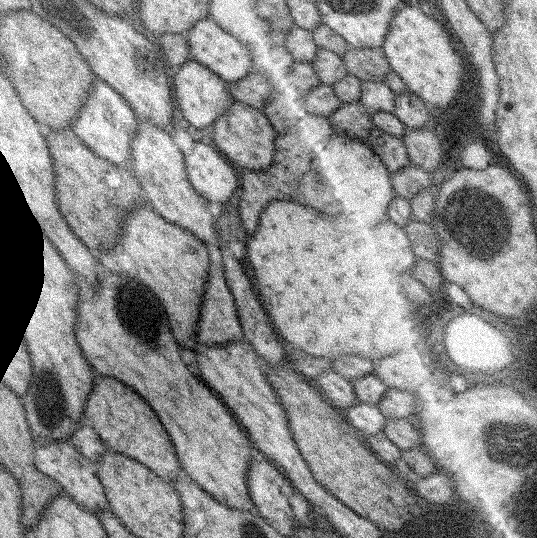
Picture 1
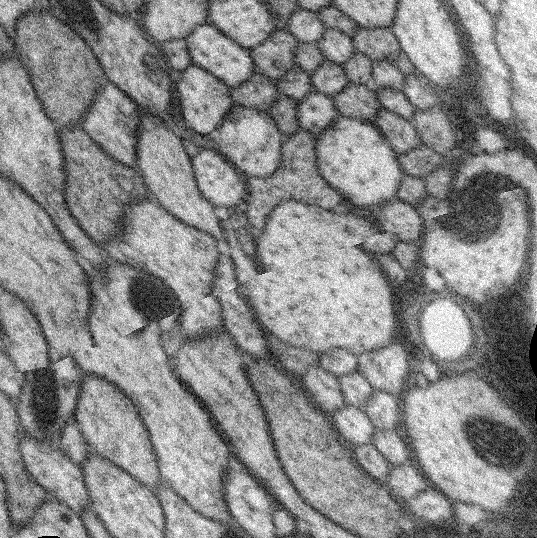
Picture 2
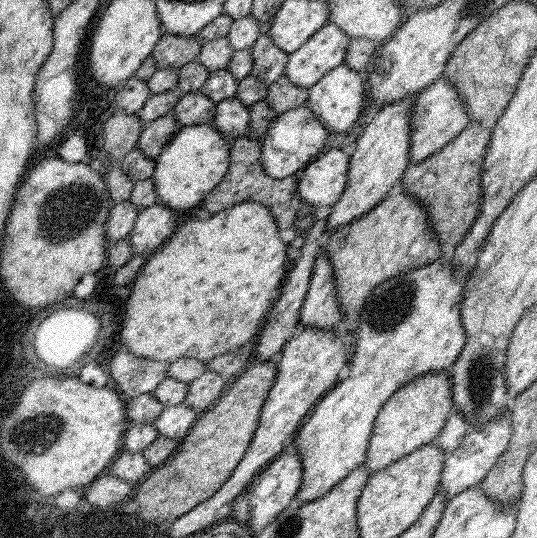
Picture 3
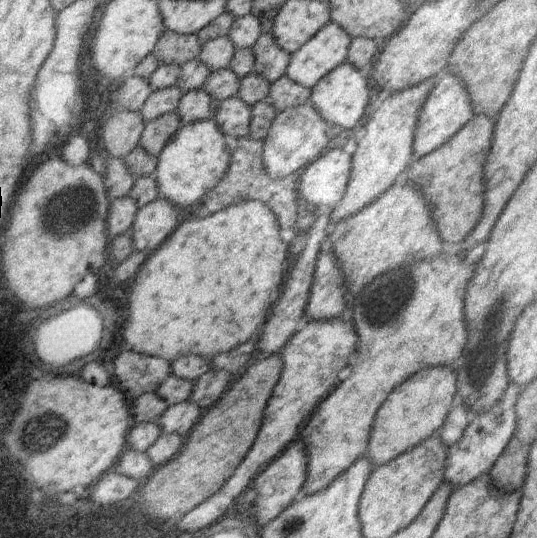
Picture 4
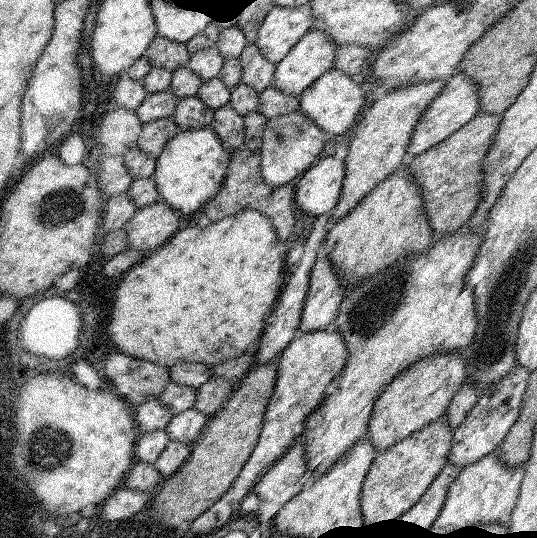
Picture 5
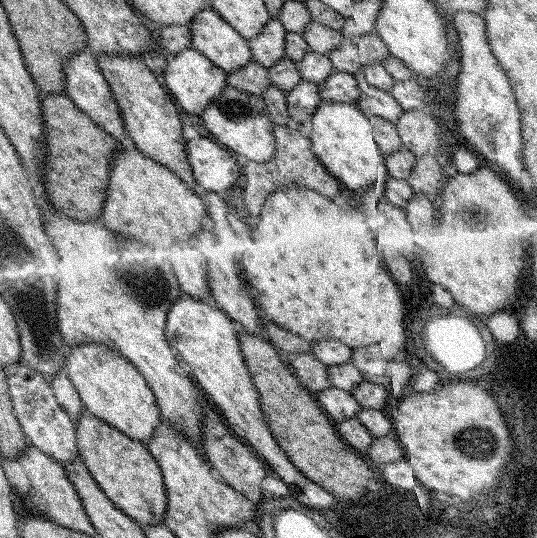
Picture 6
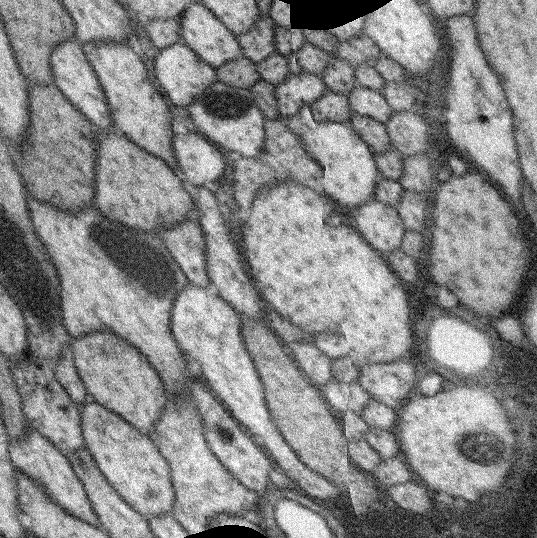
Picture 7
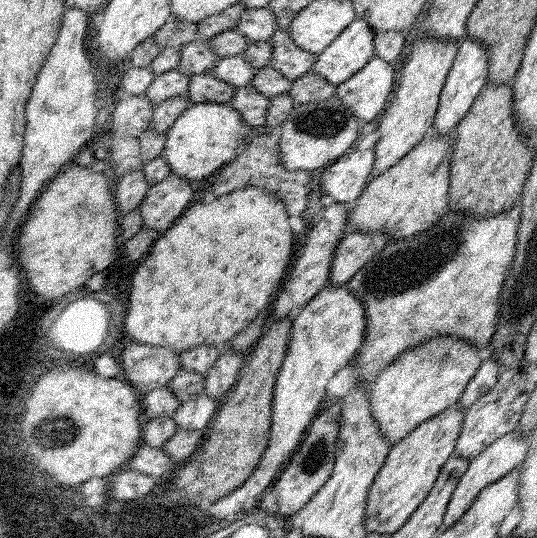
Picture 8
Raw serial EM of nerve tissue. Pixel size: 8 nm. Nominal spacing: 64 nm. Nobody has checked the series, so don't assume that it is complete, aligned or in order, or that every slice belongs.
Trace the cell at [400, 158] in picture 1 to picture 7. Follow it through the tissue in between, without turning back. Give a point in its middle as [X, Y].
[374, 133]

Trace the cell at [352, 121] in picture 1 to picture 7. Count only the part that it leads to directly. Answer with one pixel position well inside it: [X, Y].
[333, 107]

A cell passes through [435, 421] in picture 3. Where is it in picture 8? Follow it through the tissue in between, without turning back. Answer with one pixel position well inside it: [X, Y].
[425, 382]

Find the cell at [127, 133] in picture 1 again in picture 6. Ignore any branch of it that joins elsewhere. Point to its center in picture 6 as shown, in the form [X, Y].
[83, 84]

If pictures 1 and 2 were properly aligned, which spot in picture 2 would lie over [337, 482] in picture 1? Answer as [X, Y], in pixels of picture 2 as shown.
[329, 501]

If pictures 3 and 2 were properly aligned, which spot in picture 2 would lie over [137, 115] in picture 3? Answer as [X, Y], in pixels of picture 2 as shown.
[414, 107]

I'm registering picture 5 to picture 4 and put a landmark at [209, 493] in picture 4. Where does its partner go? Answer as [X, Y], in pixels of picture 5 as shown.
[211, 503]

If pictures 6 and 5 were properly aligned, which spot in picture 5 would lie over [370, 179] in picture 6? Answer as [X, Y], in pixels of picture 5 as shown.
[172, 197]

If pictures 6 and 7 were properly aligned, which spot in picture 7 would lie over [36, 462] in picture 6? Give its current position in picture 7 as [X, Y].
[43, 458]

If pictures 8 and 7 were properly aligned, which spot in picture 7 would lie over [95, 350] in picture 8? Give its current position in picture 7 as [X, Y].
[438, 367]

